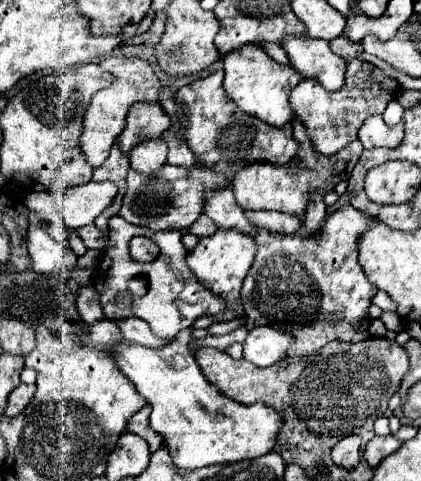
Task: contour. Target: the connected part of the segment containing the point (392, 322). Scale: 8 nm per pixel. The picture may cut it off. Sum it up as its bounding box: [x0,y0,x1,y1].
[380,311,405,332]

